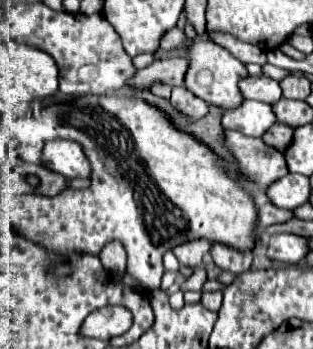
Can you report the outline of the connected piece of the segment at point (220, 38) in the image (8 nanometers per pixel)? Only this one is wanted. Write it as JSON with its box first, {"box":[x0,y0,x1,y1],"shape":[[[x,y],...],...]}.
{"box":[208,33,267,65],"shape":[[[208,33],[208,35],[215,44],[225,47],[227,51],[231,51],[245,65],[247,63],[259,63],[259,65],[267,63],[267,55],[265,55],[265,51],[261,47],[255,47],[255,45],[249,45],[249,43],[241,43],[241,41],[233,39],[231,35],[226,33]]]}

